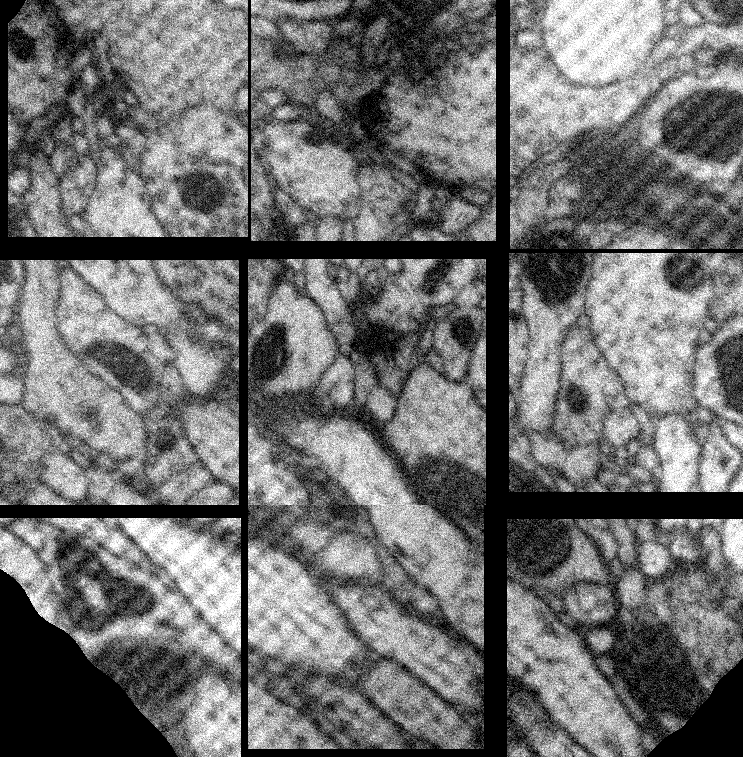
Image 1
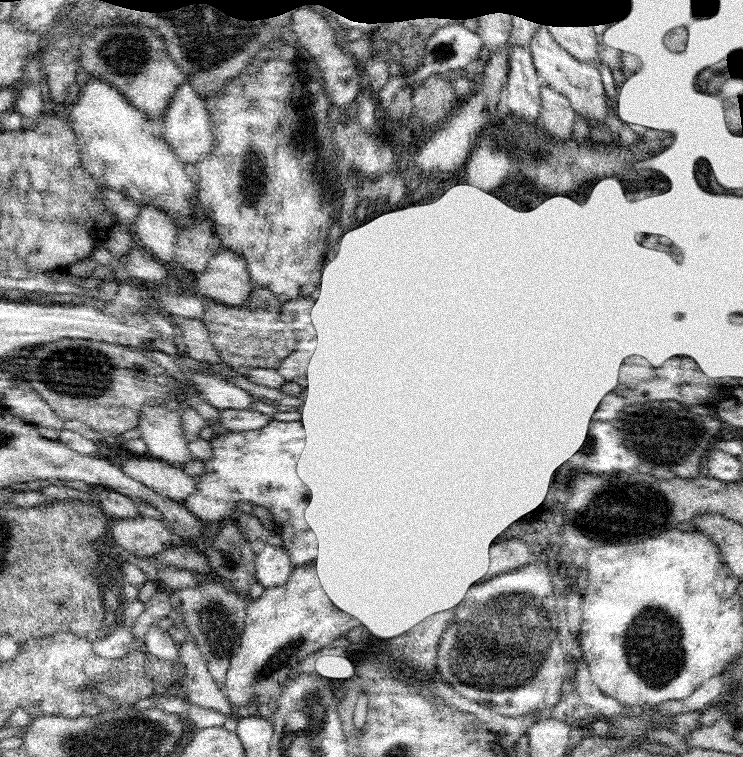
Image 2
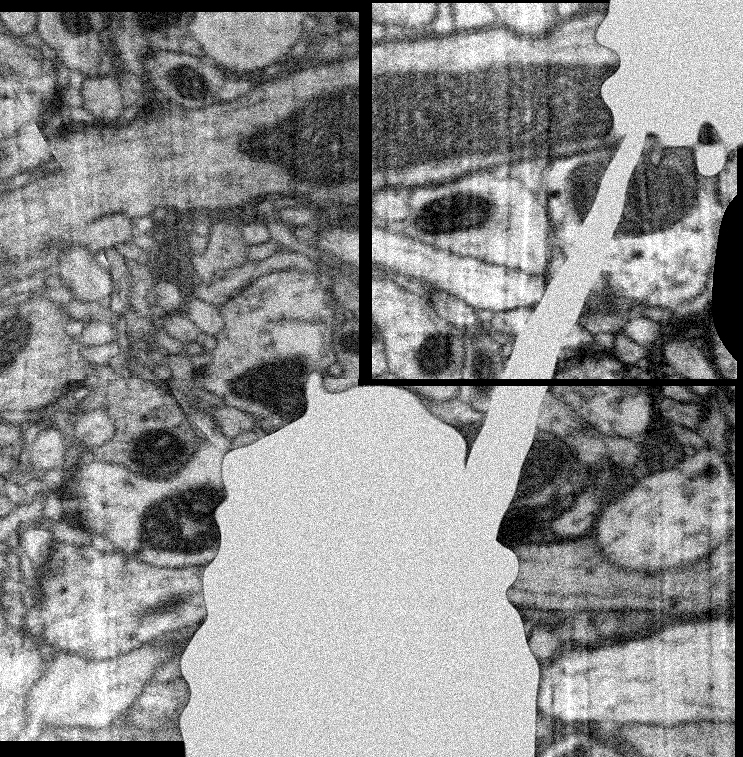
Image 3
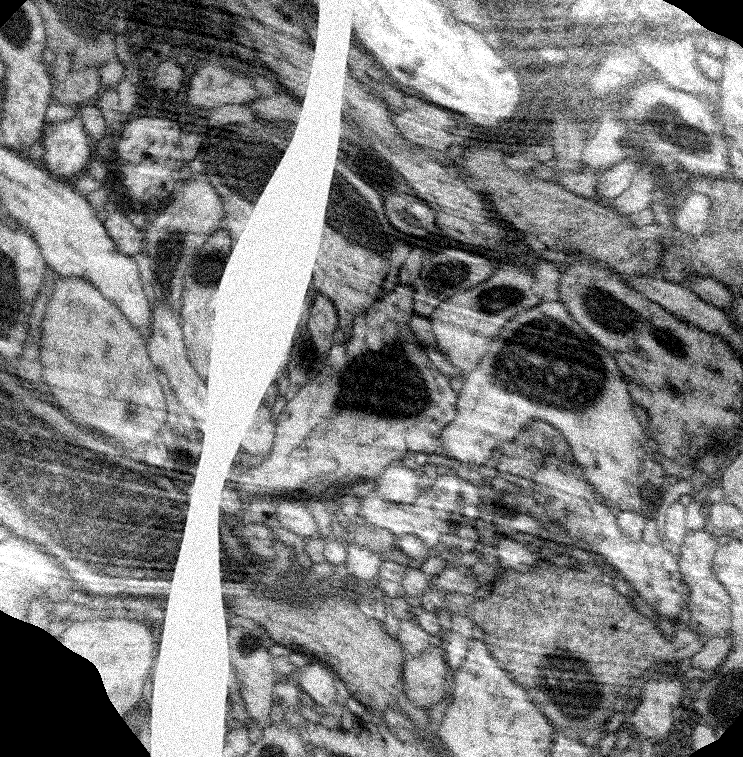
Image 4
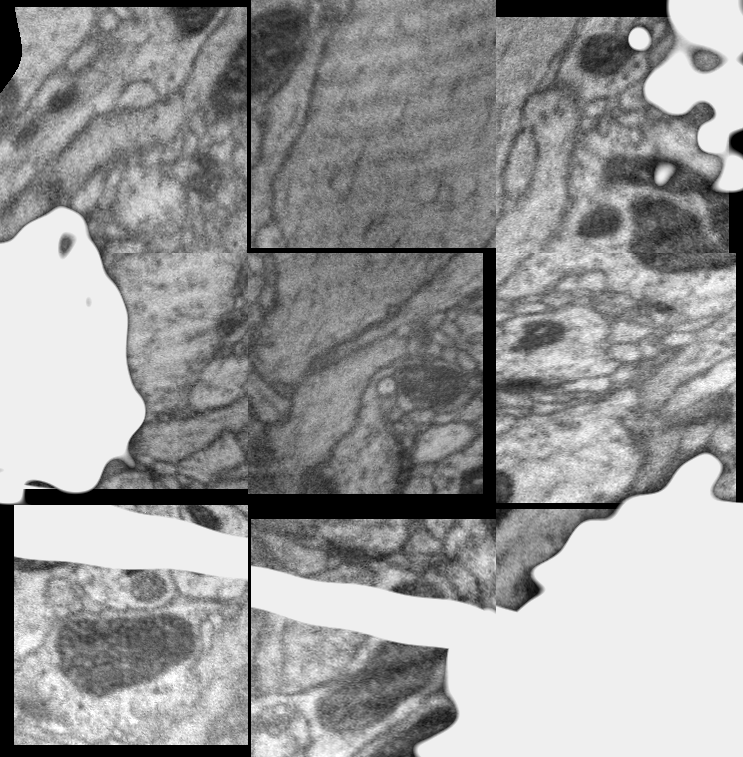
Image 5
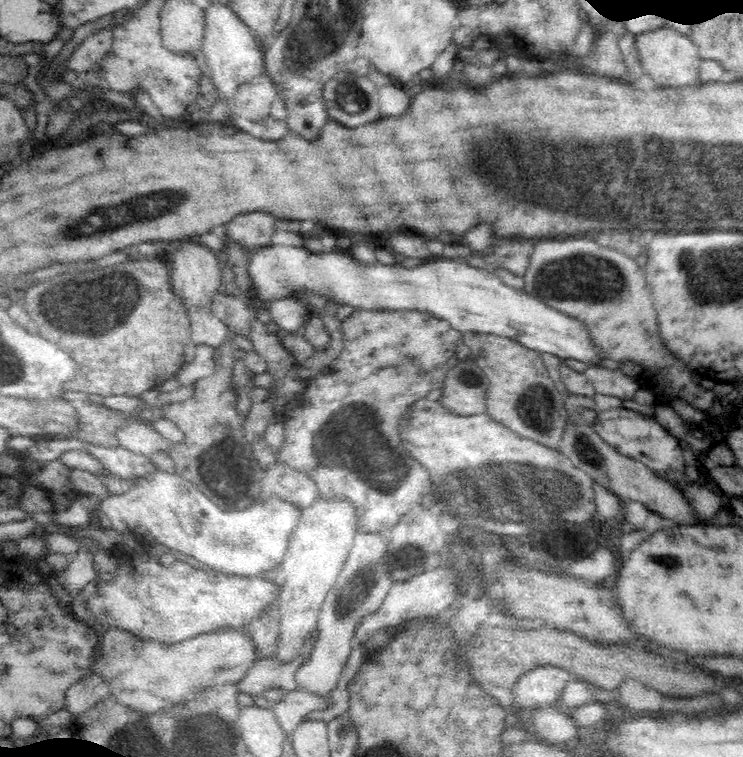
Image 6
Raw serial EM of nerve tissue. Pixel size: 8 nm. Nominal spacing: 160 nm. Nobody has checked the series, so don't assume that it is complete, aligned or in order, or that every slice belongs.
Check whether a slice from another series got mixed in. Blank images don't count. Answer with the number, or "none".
5

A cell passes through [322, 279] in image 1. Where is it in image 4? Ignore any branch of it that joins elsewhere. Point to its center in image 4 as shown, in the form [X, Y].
[550, 366]

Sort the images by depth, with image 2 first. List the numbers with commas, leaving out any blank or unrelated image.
2, 6, 3, 4, 1

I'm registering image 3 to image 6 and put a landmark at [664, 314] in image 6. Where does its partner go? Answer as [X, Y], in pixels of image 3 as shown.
[563, 242]

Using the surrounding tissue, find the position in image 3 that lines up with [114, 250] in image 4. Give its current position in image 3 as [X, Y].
[523, 302]

